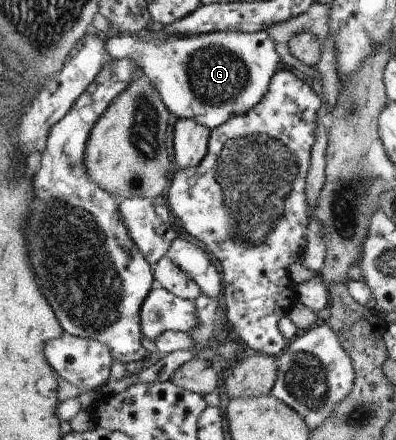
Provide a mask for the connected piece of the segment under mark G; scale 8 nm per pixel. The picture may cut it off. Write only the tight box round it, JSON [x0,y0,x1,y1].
[107,26,284,130]

